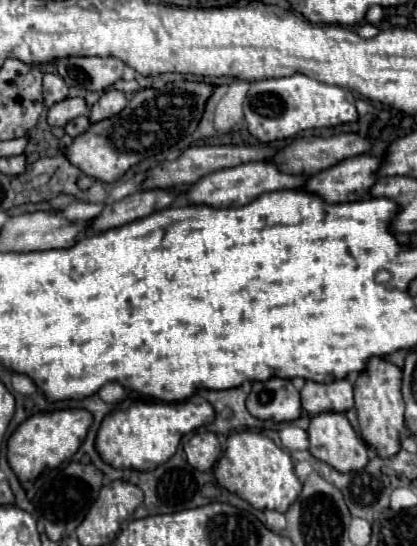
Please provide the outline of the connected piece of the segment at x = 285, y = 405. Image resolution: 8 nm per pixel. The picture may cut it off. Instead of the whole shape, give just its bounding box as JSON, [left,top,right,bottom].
[247,377,301,421]

